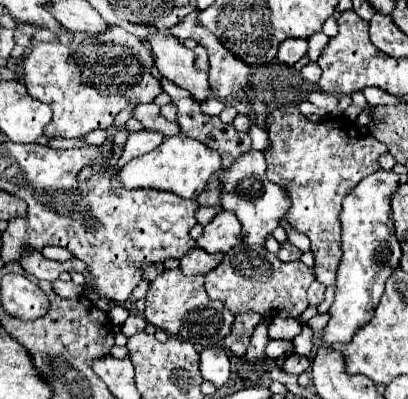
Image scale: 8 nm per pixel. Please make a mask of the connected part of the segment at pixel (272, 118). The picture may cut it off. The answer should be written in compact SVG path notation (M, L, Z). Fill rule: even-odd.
M276 110L266 118L266 122L270 138L270 146L262 150L268 164L266 176L270 182L276 182L288 190L292 208L286 218L294 230L310 238L316 258L316 278L322 284L332 286L342 260L342 200L362 178L380 170L378 158L386 154L388 148L372 136L364 138L360 132L356 136L356 126L348 118L308 122L298 110L292 114Z

